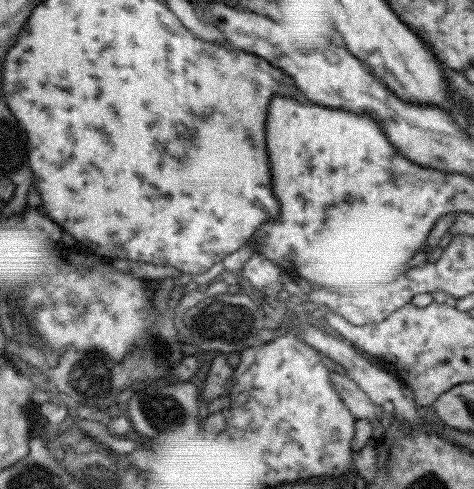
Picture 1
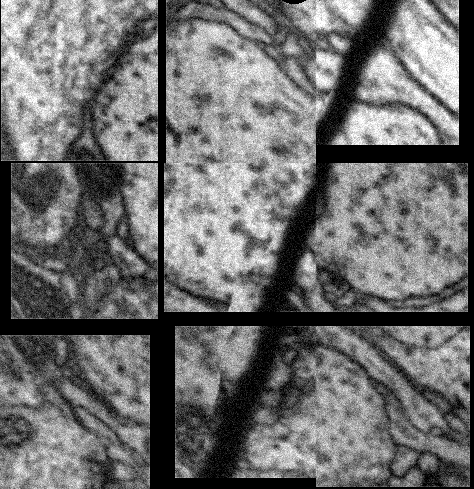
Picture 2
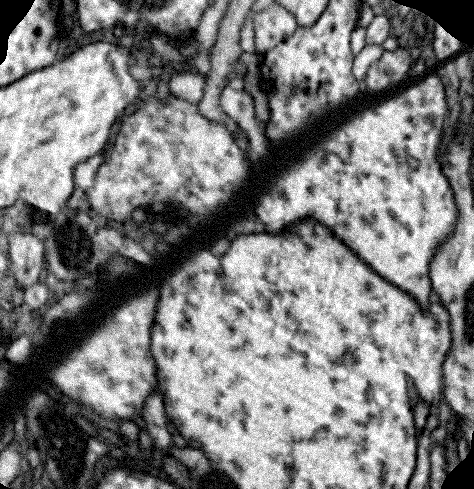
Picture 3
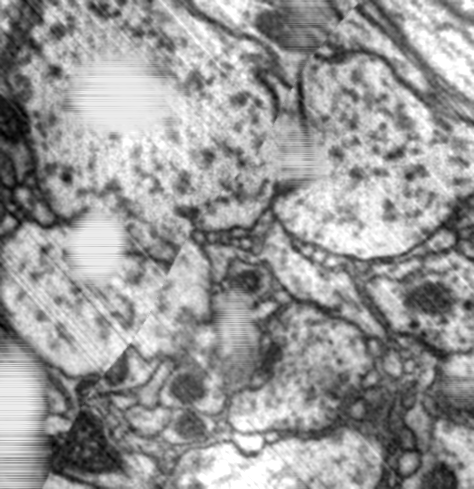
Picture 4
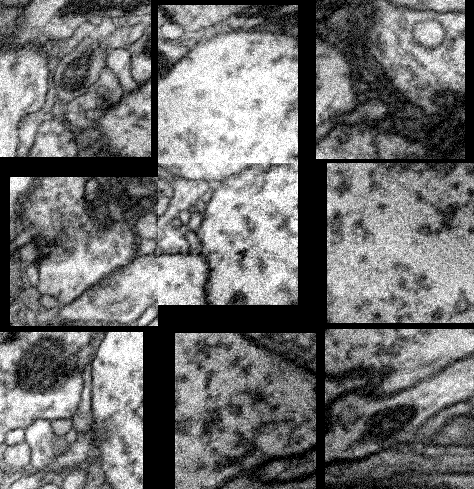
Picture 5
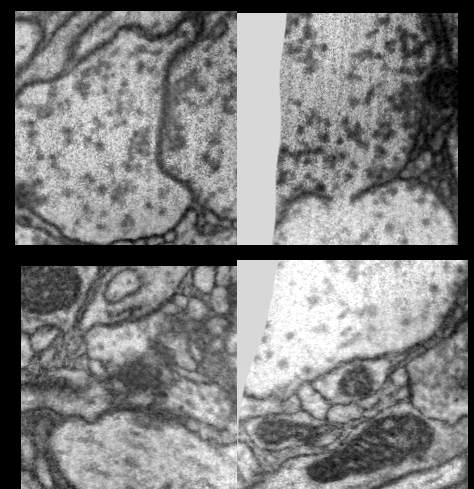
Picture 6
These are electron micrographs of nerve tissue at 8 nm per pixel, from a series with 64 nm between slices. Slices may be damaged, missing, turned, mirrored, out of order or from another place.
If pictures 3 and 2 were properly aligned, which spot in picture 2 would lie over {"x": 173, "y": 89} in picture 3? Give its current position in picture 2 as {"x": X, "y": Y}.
{"x": 393, "y": 467}

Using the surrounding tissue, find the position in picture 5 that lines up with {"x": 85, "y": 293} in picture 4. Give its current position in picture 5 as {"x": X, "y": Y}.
{"x": 248, "y": 116}

